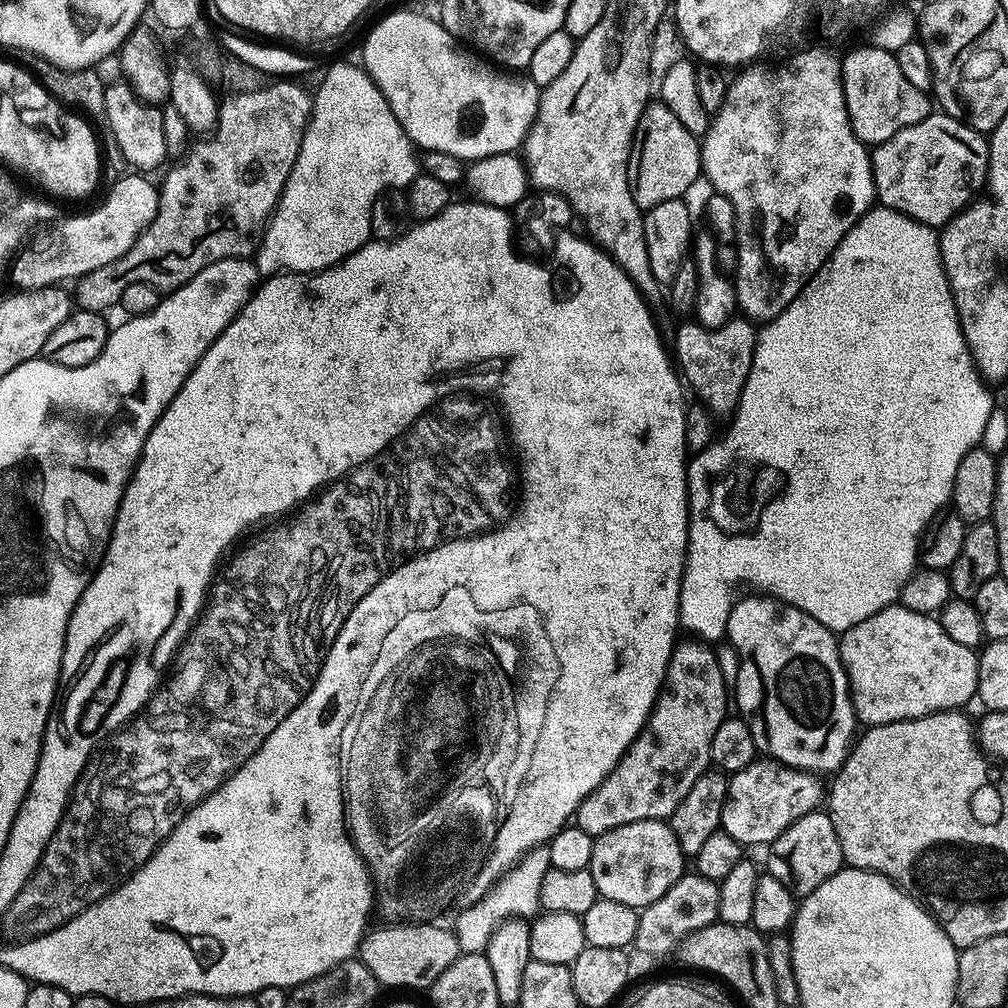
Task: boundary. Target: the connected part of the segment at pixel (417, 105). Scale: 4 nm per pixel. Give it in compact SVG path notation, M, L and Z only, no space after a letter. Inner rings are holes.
M392 12L384 16L368 32L364 40L362 67L386 98L394 118L402 126L417 149L424 152L454 154L467 165L463 183L481 204L512 210L530 192L530 172L525 161L510 153L523 145L538 114L542 89L526 74L513 74L493 66L475 51L469 50L455 36L451 36L439 19L420 12Z

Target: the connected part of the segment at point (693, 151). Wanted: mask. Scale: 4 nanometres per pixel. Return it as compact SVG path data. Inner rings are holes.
M658 98L649 99L647 106L642 110L638 118L638 126L635 134L632 135L632 147L628 150L628 185L630 194L634 202L642 210L647 210L658 206L658 202L670 202L679 200L685 195L684 191L695 182L701 179L702 165L700 162L701 141L682 122L678 122L678 117Z

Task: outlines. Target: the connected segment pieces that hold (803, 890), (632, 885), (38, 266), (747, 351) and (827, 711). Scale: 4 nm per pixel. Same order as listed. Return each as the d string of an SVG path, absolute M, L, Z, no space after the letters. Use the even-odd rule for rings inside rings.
M824 810L798 818L777 840L772 841L767 852L767 875L778 878L778 882L782 882L782 886L790 889L797 898L809 896L822 886L822 882L826 882L826 878L845 867L842 846L838 846L838 834L834 834L834 822L830 822Z
M668 820L630 822L626 826L618 826L606 834L595 837L592 845L594 846L594 854L590 854L587 869L594 874L596 891L605 900L622 902L622 906L641 910L658 902L686 872L685 854L678 846L678 838Z
M144 174L124 176L112 184L108 197L93 212L84 212L81 216L68 216L55 225L57 227L40 245L29 243L15 257L10 268L10 276L16 279L15 287L20 290L30 288L50 288L63 285L64 280L75 281L81 276L106 266L130 246L154 222L160 205L160 189ZM16 264L16 265L15 265Z
M733 318L721 328L704 328L695 322L681 324L684 325L676 332L674 360L683 379L690 388L692 383L692 388L696 391L695 399L703 404L713 417L731 417L740 404L740 395L750 374L757 325L747 318Z
M752 594L756 596L744 596L735 601L730 610L728 619L728 630L726 633L727 643L736 647L736 653L740 659L738 666L738 682L734 689L734 702L740 706L739 715L748 724L757 749L765 757L777 760L780 764L785 764L788 768L801 768L803 772L815 772L817 774L835 774L840 771L844 764L844 759L848 757L850 745L858 732L858 721L856 711L852 709L852 695L848 693L848 675L844 672L844 667L840 661L840 646L837 633L831 632L822 622L810 618L802 610L785 604L767 594Z

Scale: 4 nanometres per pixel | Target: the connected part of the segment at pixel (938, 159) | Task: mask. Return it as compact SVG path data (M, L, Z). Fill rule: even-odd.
M933 114L914 126L898 130L894 138L875 145L870 155L876 200L883 207L908 216L917 224L927 224L933 230L943 229L956 213L963 212L979 193L976 191L985 187L988 178L988 140L963 120L947 114Z

